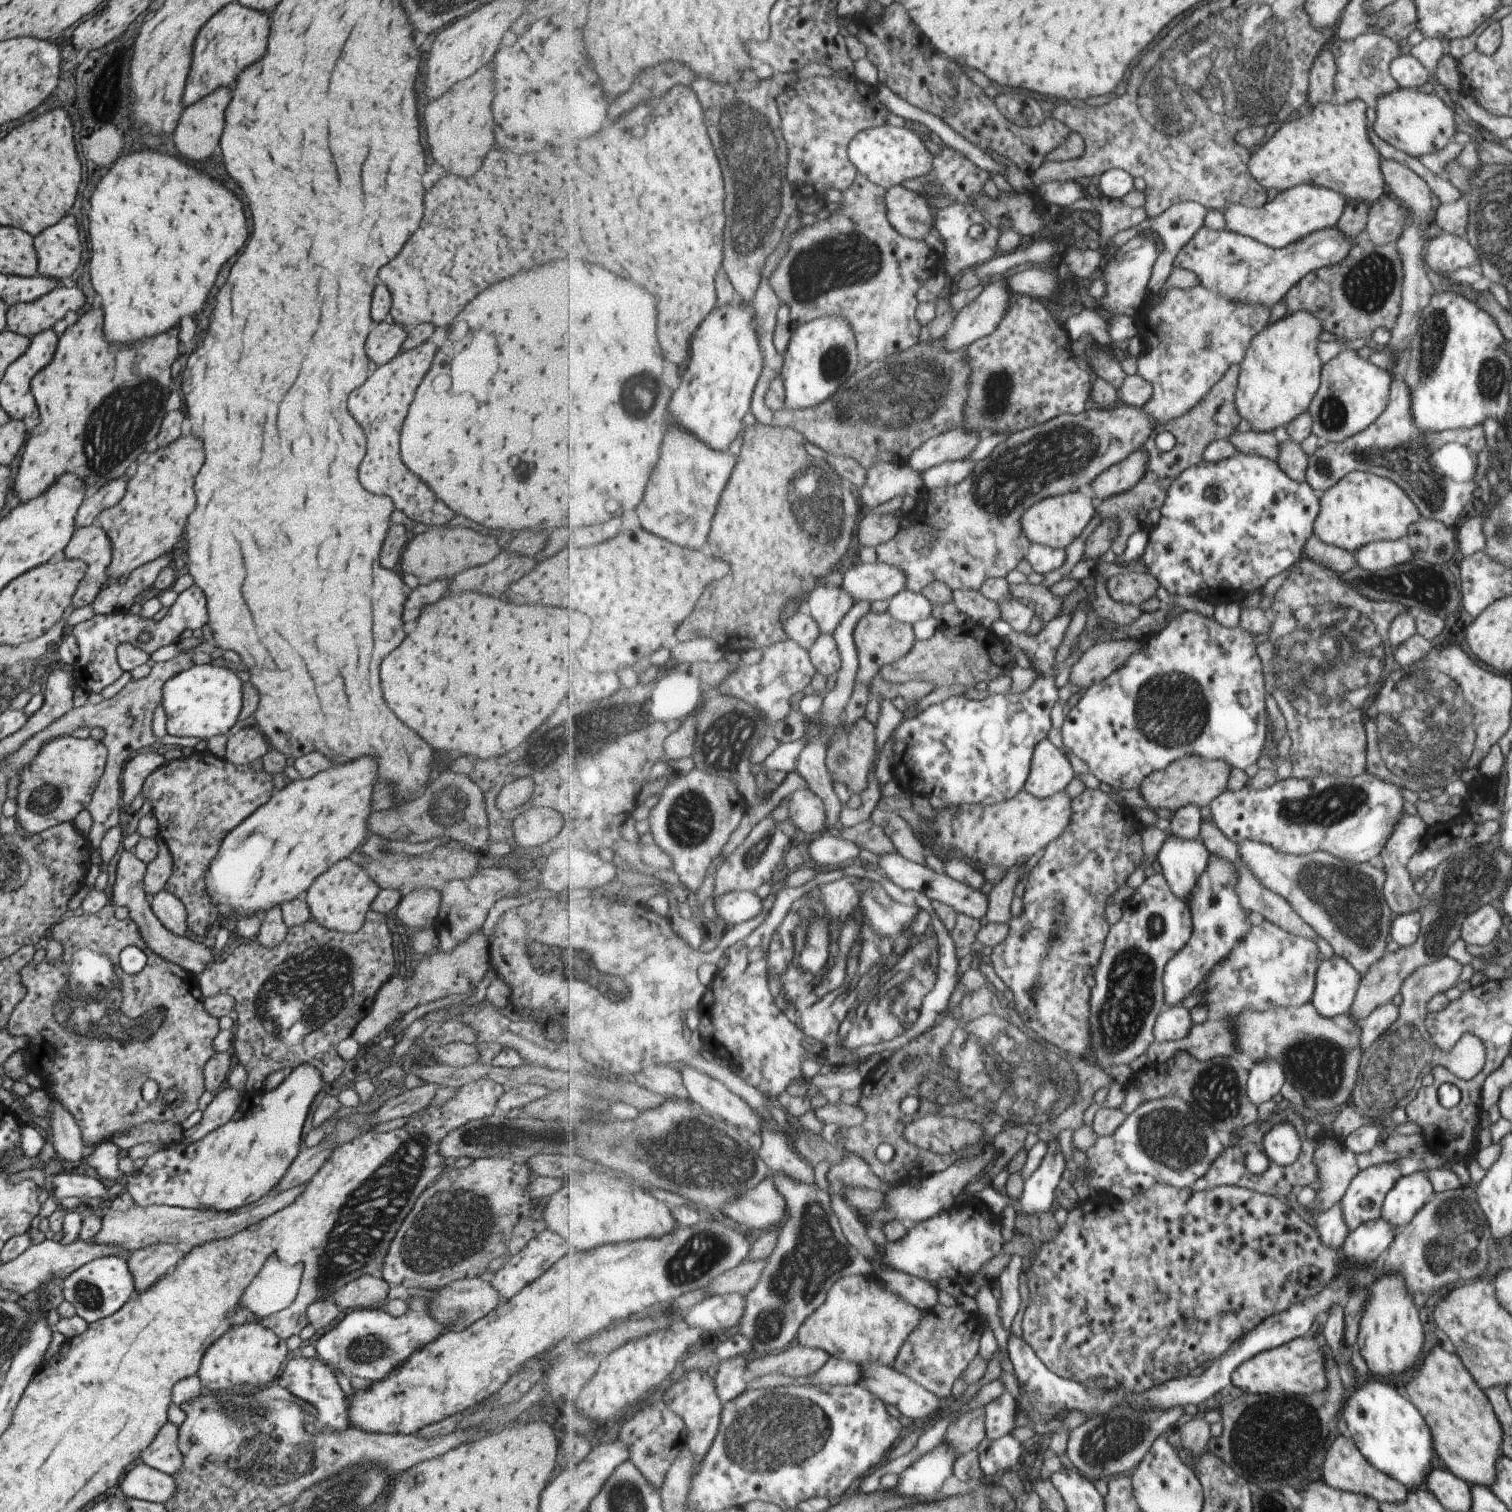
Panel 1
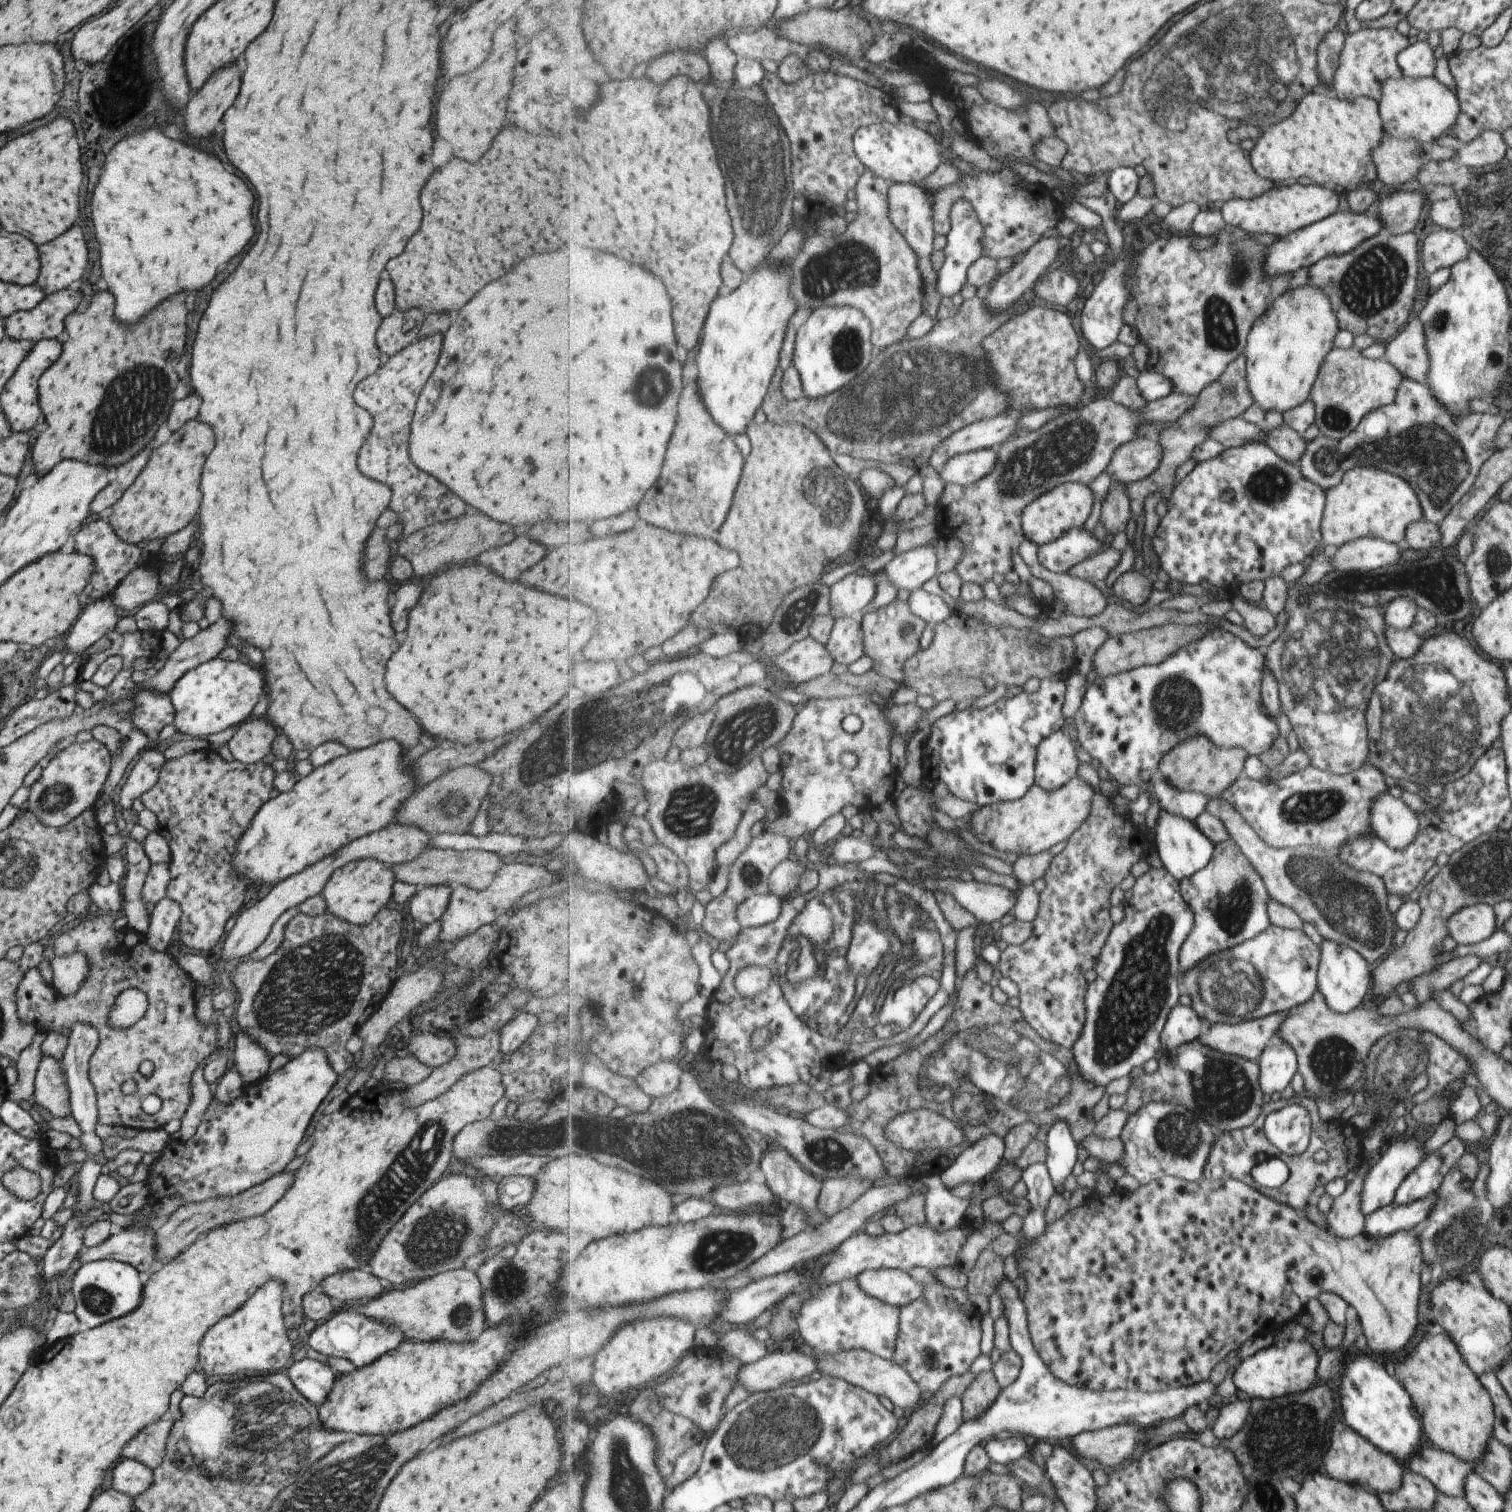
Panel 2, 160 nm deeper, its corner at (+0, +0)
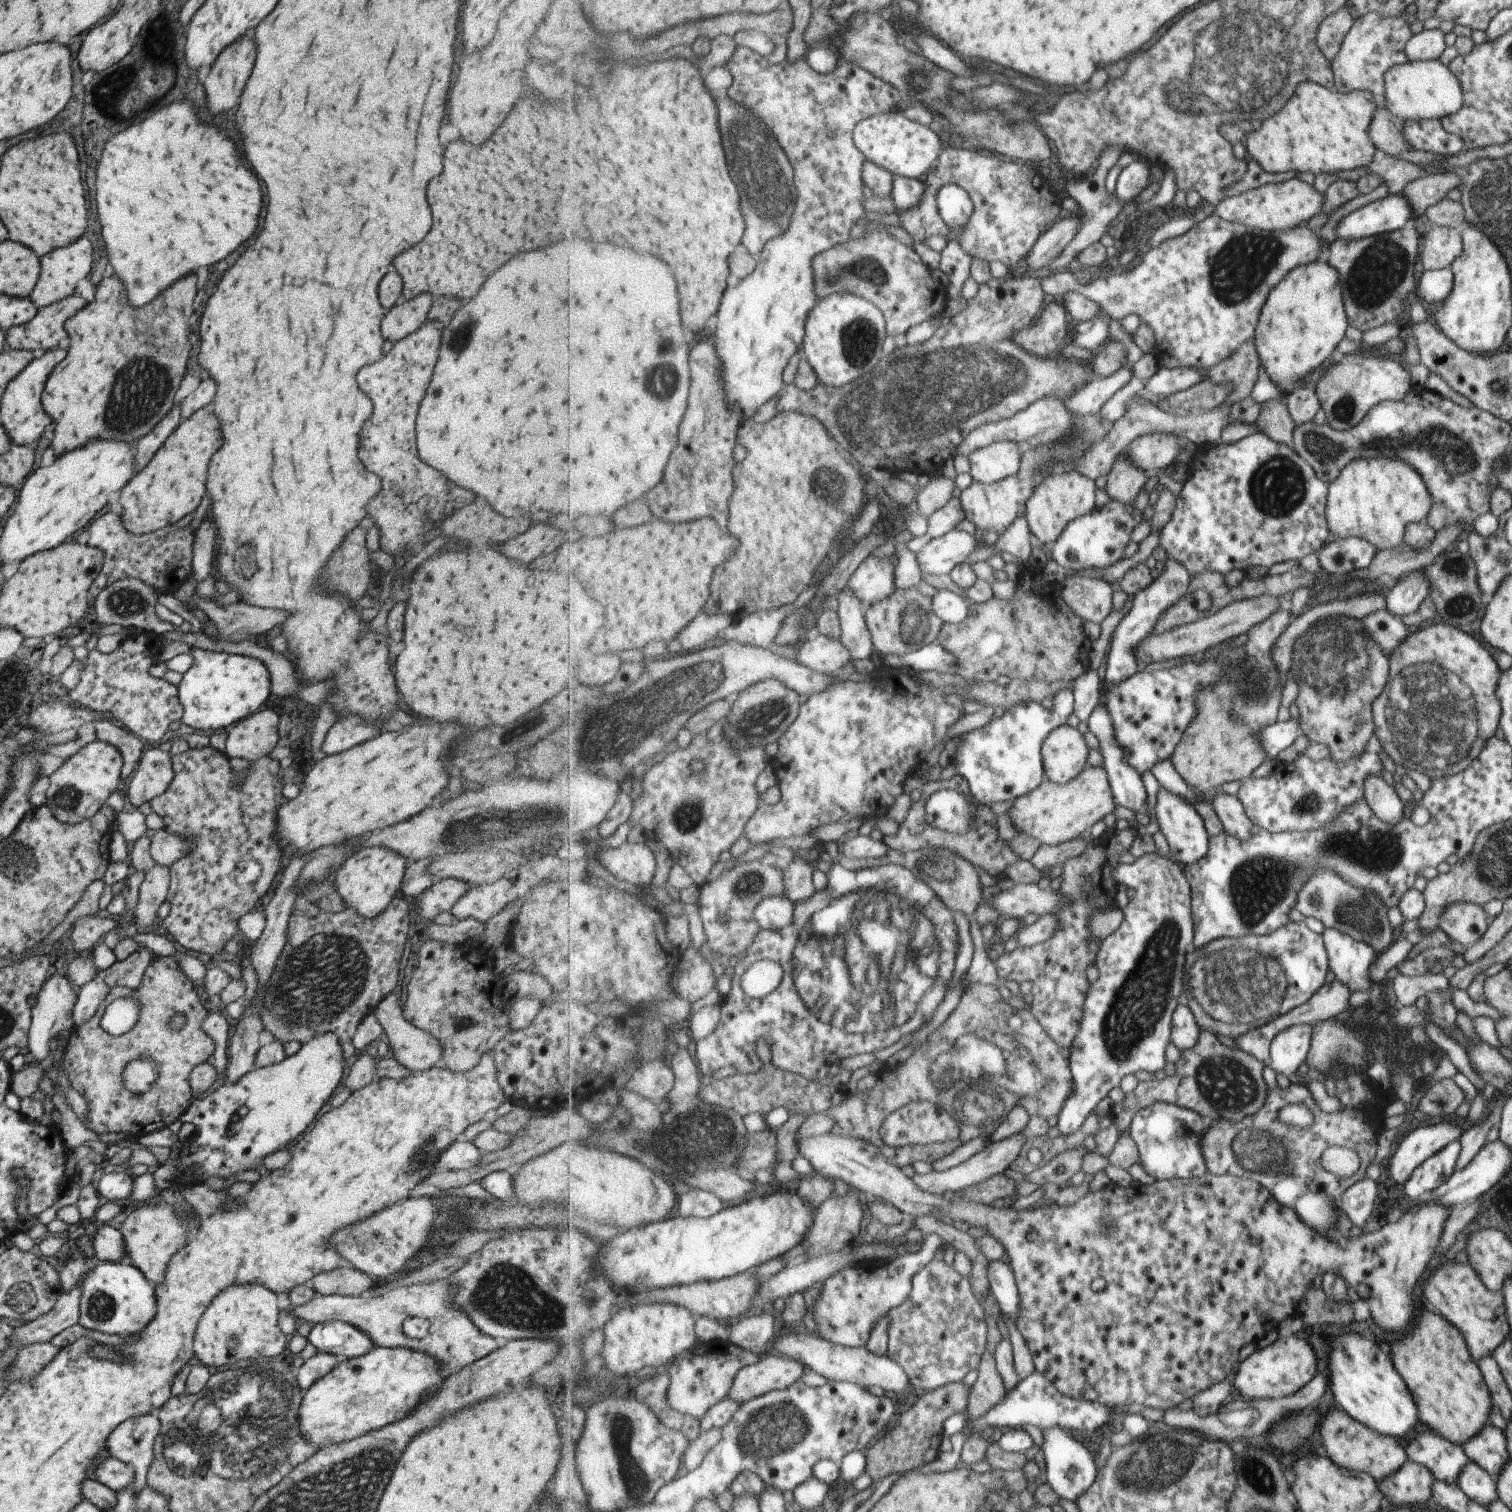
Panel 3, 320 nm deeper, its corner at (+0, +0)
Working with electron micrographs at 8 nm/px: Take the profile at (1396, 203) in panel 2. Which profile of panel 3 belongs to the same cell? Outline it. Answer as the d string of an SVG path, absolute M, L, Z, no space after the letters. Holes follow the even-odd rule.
M1453 171L1431 172L1409 181L1403 187L1401 194L1412 205L1414 220L1423 214L1428 206L1437 204L1445 198L1445 194L1451 188L1459 187L1461 184L1462 178Z

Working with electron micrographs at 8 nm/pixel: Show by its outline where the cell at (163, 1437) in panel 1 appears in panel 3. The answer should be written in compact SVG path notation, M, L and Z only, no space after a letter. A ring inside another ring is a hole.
M149 1412L120 1422L106 1438L106 1452L132 1467L131 1489L135 1494L146 1486L146 1473L153 1458L153 1443L159 1427L159 1419Z

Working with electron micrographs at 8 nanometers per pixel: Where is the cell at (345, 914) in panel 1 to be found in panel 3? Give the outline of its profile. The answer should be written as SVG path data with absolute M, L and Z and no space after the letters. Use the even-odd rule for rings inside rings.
M384 846L361 847L342 862L334 876L334 887L347 907L365 918L377 916L389 901L400 895L400 884L406 869L406 860Z

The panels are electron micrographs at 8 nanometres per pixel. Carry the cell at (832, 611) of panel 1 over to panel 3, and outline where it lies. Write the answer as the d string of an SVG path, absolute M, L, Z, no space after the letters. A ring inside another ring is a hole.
M872 555L867 557L843 591L853 591L867 608L870 607L896 591L895 564L889 557L880 560Z

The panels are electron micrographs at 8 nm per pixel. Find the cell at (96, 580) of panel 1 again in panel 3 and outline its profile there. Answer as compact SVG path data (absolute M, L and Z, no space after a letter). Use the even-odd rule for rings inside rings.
M107 511L89 523L87 532L89 533L87 546L95 546L104 554L100 571L89 585L89 598L95 598L104 586L127 577L139 579L158 594L172 594L192 572L192 544L195 530L189 526L177 527L174 532L169 528L160 528L150 533L134 535L125 530L120 515Z

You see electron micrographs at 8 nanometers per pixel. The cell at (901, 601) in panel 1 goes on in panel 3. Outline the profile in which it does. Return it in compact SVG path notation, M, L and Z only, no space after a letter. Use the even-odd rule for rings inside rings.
M947 589L939 590L926 604L945 623L962 623L971 611L969 600Z

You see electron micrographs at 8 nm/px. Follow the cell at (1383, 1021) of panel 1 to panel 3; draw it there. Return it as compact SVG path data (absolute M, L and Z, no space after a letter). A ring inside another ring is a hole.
M1441 973L1438 974L1424 974L1414 977L1405 975L1395 975L1391 980L1391 988L1393 988L1393 996L1397 998L1401 1007L1413 1005L1413 1002L1427 994L1427 992L1447 991L1448 980L1443 977Z

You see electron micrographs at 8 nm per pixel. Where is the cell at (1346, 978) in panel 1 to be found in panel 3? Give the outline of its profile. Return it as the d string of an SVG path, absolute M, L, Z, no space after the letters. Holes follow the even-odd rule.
M1335 927L1324 928L1324 947L1329 957L1329 970L1335 979L1345 983L1350 990L1369 989L1368 968L1376 955L1373 948L1363 941L1354 941L1348 934Z

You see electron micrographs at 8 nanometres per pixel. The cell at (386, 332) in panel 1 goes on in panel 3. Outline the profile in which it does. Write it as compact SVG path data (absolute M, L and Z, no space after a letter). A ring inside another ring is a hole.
M427 294L395 304L381 320L381 336L389 342L397 342L410 332L417 330L426 320L432 298Z

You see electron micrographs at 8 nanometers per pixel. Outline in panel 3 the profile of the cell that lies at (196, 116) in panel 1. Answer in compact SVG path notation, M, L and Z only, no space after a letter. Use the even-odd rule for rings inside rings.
M241 35L211 66L205 78L205 94L211 112L225 112L237 104L255 60L255 42L251 36Z

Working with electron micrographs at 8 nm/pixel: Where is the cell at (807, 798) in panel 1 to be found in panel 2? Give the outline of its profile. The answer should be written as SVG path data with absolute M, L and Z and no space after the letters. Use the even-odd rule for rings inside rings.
M869 694L849 696L836 699L811 699L799 711L794 726L789 735L777 744L778 752L782 757L782 787L778 790L782 798L783 812L774 823L764 820L765 830L783 833L793 840L801 840L805 832L814 834L823 822L829 821L831 816L839 814L849 804L857 805L861 810L871 811L884 801L891 799L891 786L896 772L891 764L891 742L899 734L907 740L917 731L919 720L923 718L925 710L918 701L909 704L895 704L890 700L885 706L879 706L871 700ZM856 715L860 718L861 728L855 734L845 732L843 720L847 716ZM845 752L852 752L858 759L854 768L845 768L841 764L841 756Z

